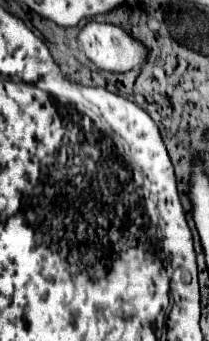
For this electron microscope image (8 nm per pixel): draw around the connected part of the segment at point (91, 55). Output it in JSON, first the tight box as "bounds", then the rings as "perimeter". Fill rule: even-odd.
{"bounds":[77,21,145,71],"perimeter":[[[89,21],[77,35],[89,61],[103,71],[129,71],[145,61],[145,47],[133,41],[121,27]]]}

